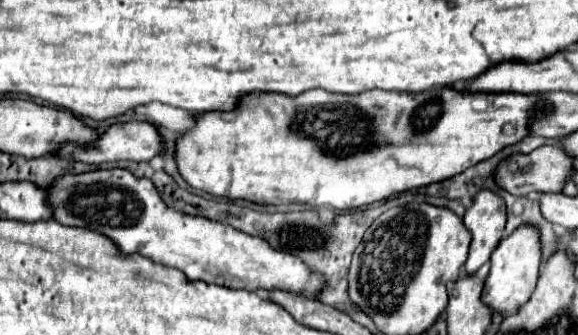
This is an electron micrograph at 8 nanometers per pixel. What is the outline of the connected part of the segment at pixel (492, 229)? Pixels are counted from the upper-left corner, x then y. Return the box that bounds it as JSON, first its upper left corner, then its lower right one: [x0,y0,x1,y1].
[463,190,505,276]

